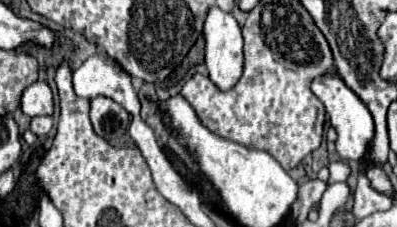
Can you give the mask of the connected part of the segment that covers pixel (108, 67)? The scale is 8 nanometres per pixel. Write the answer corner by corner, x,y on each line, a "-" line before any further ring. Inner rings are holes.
101,50
73,72
73,88
81,98
107,96
119,102
131,116
139,116
141,102
137,90
133,88
131,76
115,58

